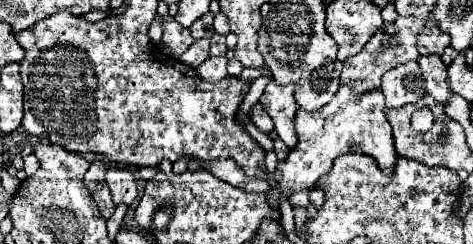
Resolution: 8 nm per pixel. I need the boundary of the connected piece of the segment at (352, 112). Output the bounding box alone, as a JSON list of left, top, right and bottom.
[266,86,396,208]

